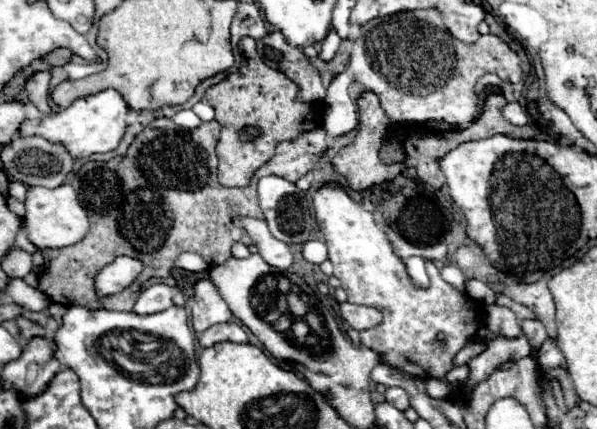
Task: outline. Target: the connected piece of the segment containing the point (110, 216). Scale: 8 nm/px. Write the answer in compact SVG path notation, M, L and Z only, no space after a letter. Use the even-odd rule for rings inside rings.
M161 117L135 137L123 157L115 157L105 163L85 163L77 171L73 187L81 195L89 215L99 217L99 223L93 223L83 241L71 247L43 251L45 263L39 273L39 291L43 291L53 303L61 303L65 307L95 307L99 299L95 299L91 279L99 267L105 267L117 255L135 255L145 263L139 283L145 283L151 277L169 277L173 261L179 255L177 243L187 243L187 251L201 255L211 267L225 263L231 257L233 243L251 245L251 237L243 229L235 227L231 219L235 215L263 217L257 203L257 181L263 175L279 175L295 183L315 167L327 149L327 133L323 127L305 131L297 139L277 143L273 159L257 169L247 187L223 187L217 181L215 165L215 143L219 139L219 131L221 125L215 119L201 123L195 131L187 131L177 127L173 119ZM109 175L115 179L109 181ZM137 207L141 209L139 213L135 211Z

